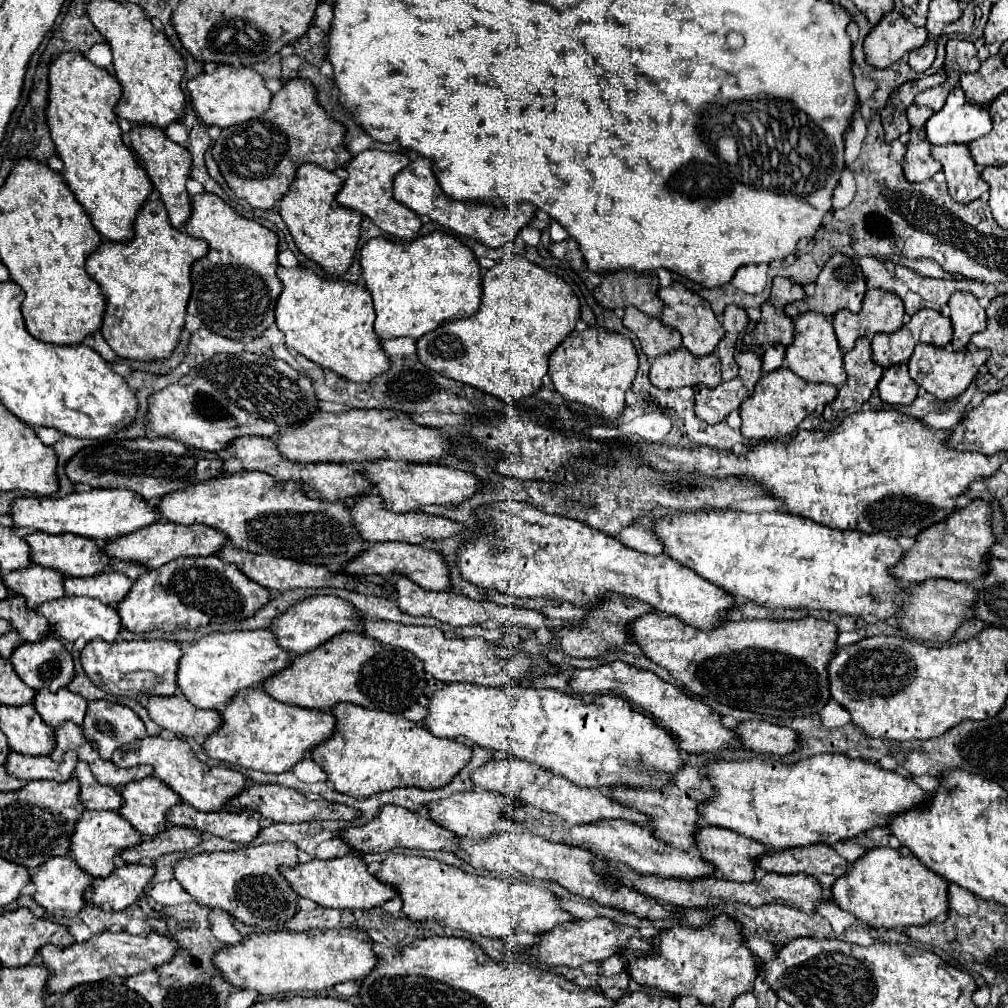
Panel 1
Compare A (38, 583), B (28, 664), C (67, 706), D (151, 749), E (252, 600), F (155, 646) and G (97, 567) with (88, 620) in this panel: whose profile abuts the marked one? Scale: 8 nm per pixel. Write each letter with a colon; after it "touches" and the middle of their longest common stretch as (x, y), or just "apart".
A: touches (50, 601)
B: touches (57, 637)
C: apart
D: apart
E: touches (119, 616)
F: touches (103, 639)
G: apart

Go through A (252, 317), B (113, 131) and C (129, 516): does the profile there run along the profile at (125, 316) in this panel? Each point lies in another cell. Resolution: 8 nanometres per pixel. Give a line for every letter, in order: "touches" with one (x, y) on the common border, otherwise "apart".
A: touches (194, 262)
B: touches (133, 229)
C: apart

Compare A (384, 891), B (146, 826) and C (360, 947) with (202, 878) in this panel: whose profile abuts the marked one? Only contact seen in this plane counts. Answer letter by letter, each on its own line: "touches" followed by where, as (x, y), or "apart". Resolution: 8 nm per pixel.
A: touches (289, 883)
B: apart
C: touches (273, 931)

